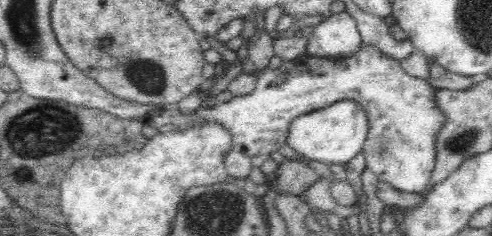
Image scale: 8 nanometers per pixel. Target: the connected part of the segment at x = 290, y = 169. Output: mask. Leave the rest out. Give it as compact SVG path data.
M286 159L279 164L275 175L267 184L256 185L247 178L243 191L261 198L267 193L289 193L290 195L299 196L305 192L311 185L314 185L320 176L308 165L301 160Z

